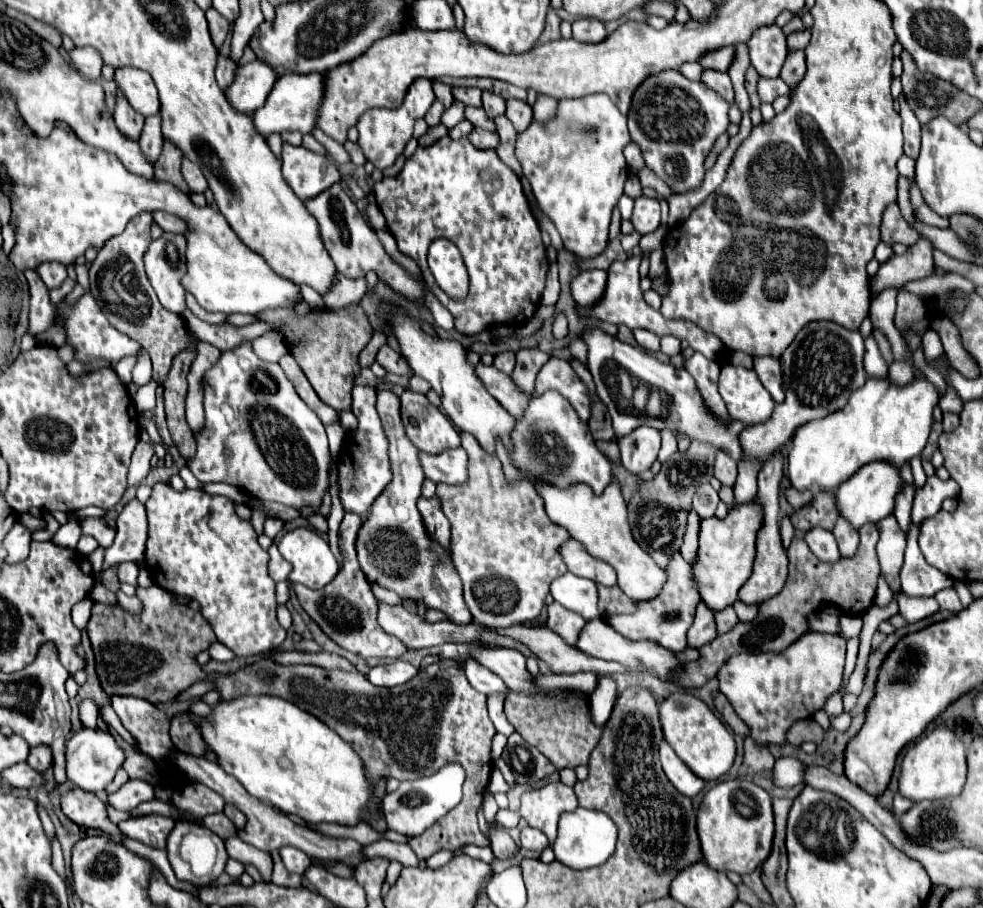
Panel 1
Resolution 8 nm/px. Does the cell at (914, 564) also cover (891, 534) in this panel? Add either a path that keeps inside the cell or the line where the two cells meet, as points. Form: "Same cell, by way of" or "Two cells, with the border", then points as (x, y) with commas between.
Two cells, with the border (900, 592), (899, 575), (905, 560), (907, 533)

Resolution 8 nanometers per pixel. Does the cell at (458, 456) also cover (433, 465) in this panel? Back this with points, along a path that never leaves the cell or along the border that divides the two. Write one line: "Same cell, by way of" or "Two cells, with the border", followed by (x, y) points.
Same cell, by way of (447, 469), (436, 461)

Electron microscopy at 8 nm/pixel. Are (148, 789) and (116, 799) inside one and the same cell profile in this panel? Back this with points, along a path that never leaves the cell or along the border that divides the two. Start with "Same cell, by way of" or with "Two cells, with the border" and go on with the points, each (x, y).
Same cell, by way of (130, 788)

